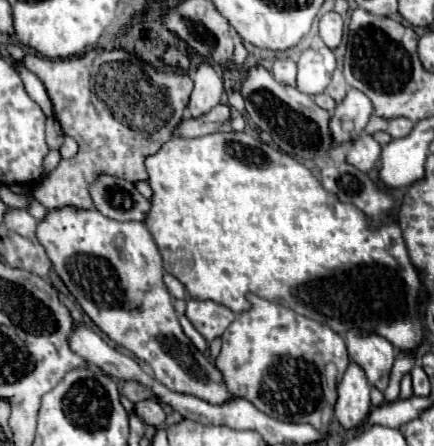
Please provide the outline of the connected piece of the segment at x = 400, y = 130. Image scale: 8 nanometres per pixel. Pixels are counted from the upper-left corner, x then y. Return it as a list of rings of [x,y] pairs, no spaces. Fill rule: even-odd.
[[[393,118],[393,120],[389,120],[387,132],[393,138],[403,138],[403,136],[407,136],[411,132],[411,128],[413,128],[411,120],[407,120],[407,118]]]

